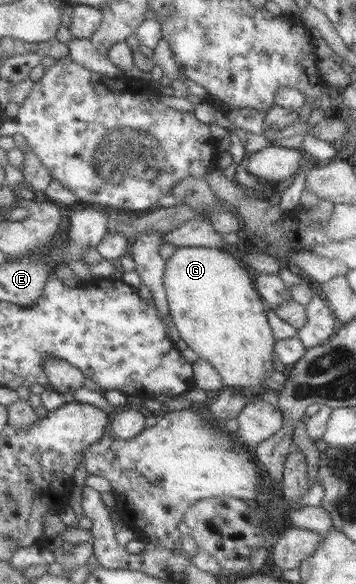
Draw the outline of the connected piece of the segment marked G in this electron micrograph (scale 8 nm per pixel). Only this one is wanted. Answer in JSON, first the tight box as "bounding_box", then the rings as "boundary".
{"bounding_box":[163,246,275,394],"boundary":[[[203,246],[177,247],[173,255],[166,261],[163,278],[171,315],[173,316],[183,340],[198,356],[208,359],[222,375],[226,387],[242,389],[248,394],[259,392],[266,388],[260,380],[272,368],[272,344],[275,337],[269,322],[266,322],[262,296],[254,290],[250,274],[246,268],[230,254],[218,248]]]}

